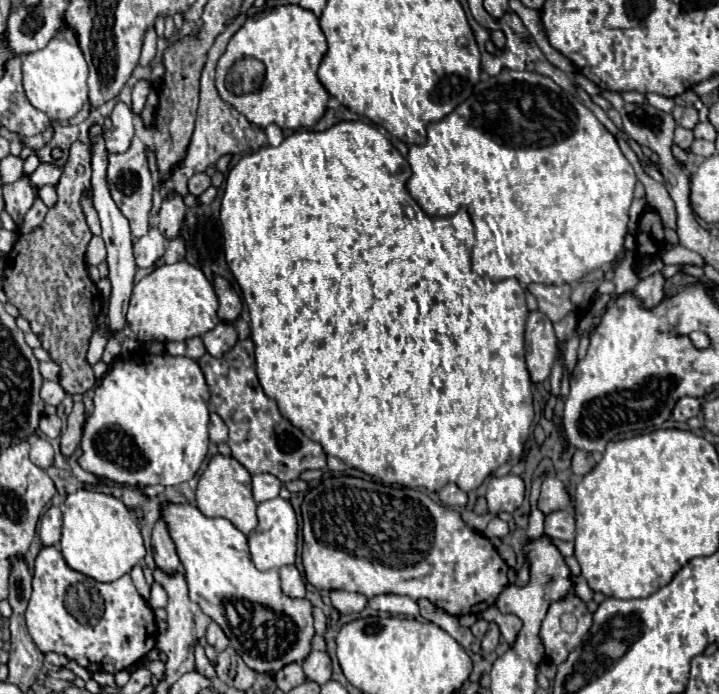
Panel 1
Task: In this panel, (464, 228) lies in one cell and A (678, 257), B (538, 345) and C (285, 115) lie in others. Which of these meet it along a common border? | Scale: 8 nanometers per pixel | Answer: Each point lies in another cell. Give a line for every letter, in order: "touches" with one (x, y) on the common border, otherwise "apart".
A: apart
B: touches (525, 351)
C: touches (302, 128)

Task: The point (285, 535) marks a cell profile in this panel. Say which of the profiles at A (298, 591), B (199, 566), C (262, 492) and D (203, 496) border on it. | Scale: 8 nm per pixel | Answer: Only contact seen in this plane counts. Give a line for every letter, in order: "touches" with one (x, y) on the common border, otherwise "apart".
A: touches (286, 564)
B: touches (253, 562)
C: touches (267, 499)
D: touches (257, 519)

